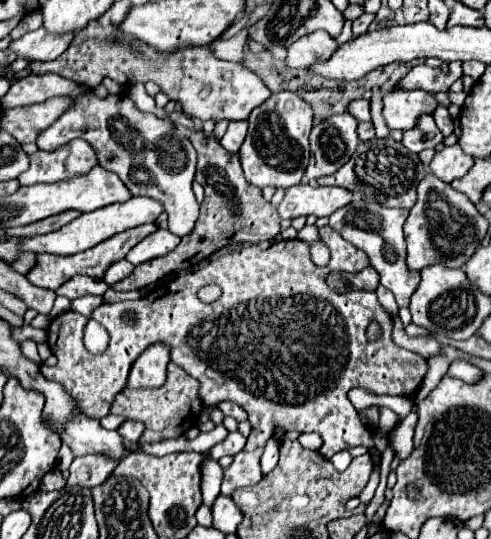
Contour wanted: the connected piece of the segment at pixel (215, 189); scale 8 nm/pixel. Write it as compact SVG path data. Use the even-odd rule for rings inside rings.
M192 133L190 141L194 149L198 151L198 169L196 169L196 181L204 187L204 201L200 207L200 217L196 221L196 227L190 235L182 239L182 243L166 257L158 257L154 261L146 261L134 269L130 277L116 283L116 291L132 291L142 289L146 285L152 285L160 281L164 275L174 271L188 271L192 265L200 263L202 259L208 259L212 253L222 249L224 245L236 245L236 243L260 243L270 241L280 233L280 217L272 203L268 203L262 197L262 191L250 183L246 183L240 159L226 149L212 137L204 139L204 133Z

